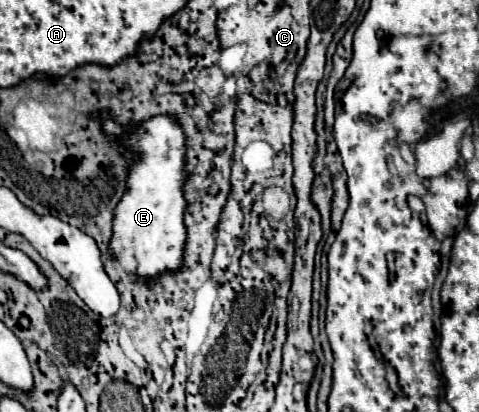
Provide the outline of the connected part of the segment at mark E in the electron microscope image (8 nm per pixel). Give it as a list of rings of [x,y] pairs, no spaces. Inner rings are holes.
[[[101,113],[103,129],[109,135],[121,135],[123,145],[121,153],[131,159],[129,171],[129,191],[121,199],[115,211],[113,221],[113,239],[111,253],[123,251],[123,247],[133,247],[137,257],[137,275],[143,281],[161,275],[163,271],[177,271],[183,265],[183,245],[185,245],[185,225],[183,213],[187,209],[187,201],[183,199],[183,183],[185,183],[185,135],[181,127],[169,117],[159,115],[141,123],[137,131],[125,131],[121,125],[111,121],[107,113]],[[139,151],[139,161],[133,161],[133,153]]]

